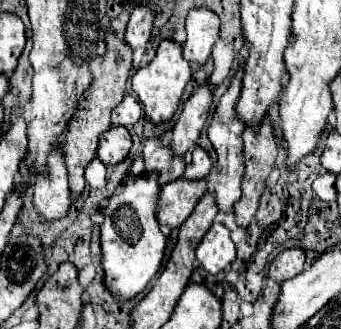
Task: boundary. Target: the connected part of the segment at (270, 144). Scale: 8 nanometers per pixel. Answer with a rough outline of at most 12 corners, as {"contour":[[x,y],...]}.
{"contour":[[270,119],[242,139],[246,171],[236,223],[246,229],[258,211],[278,147]]}

